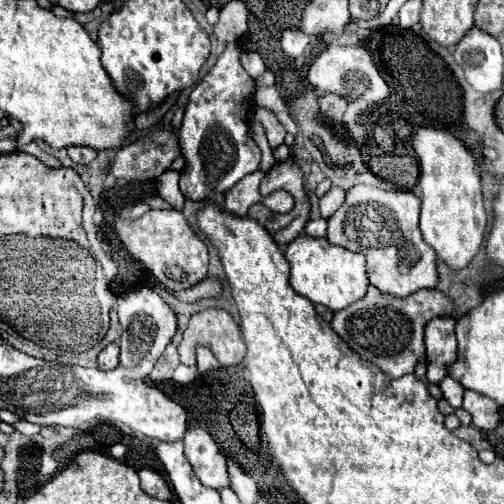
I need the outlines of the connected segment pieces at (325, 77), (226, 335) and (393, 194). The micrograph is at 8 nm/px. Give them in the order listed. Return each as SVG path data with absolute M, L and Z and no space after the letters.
M330 46L326 48L310 66L308 80L312 82L312 90L316 98L322 98L326 94L338 94L344 96L348 102L348 108L344 115L349 135L356 142L364 142L366 129L359 123L360 115L367 114L376 106L372 102L380 102L388 96L388 84L378 74L370 52L364 46Z
M206 308L206 310L202 310L202 312L192 314L192 318L190 318L190 322L188 322L188 328L184 330L184 338L182 338L182 342L178 344L178 354L180 354L180 362L182 362L182 364L186 364L186 366L196 364L196 362L194 362L194 346L196 346L196 344L202 344L202 346L210 348L222 368L236 366L236 364L240 364L240 362L244 360L244 356L246 356L246 344L244 344L240 326L234 322L232 314L230 314L228 310L224 310L224 308Z
M352 186L344 204L328 218L328 242L366 256L372 286L384 294L410 296L420 288L434 288L440 280L436 252L424 244L418 228L420 196L412 190L384 190L378 186Z

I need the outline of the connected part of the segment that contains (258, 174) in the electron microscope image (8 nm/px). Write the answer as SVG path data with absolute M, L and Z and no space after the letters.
M256 170L252 174L244 176L238 184L234 184L234 188L230 188L224 194L224 198L226 198L224 200L224 208L228 212L244 216L252 204L256 204L256 202L262 200L262 196L258 192L258 184L260 184L262 178L264 178L262 170Z

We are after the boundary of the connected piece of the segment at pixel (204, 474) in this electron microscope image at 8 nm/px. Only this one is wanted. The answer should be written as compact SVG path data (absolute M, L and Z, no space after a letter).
M188 428L182 441L184 454L204 486L214 490L228 486L226 458L216 440L204 428Z

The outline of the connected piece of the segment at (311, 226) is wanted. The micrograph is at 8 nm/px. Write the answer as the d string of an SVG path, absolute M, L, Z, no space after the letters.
M316 218L316 220L310 220L304 228L304 232L308 236L326 236L326 220L324 218Z

